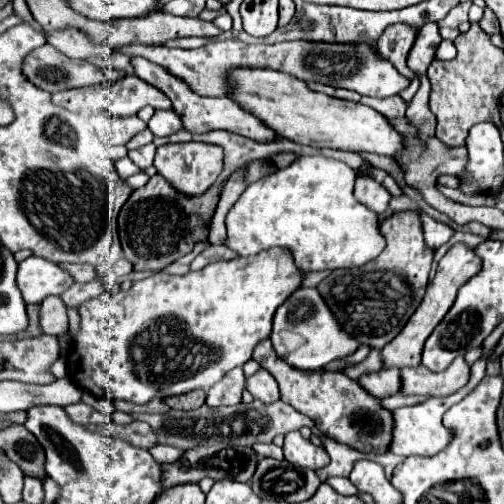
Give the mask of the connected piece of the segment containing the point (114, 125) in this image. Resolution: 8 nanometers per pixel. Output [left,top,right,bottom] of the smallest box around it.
[93,112,147,144]

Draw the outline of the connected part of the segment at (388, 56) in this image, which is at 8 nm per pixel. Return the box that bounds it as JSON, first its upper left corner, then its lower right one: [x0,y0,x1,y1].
[377,24,417,80]

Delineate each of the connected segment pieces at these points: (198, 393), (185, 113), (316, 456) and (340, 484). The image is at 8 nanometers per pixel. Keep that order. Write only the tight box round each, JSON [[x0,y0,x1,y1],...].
[[165,390,205,410],[131,58,277,142],[285,432,329,470],[327,478,357,494]]

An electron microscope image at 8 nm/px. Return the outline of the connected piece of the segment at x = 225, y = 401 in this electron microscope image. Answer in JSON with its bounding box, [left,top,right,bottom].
[207,368,245,406]

